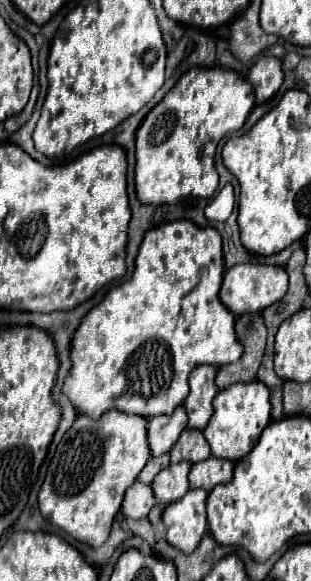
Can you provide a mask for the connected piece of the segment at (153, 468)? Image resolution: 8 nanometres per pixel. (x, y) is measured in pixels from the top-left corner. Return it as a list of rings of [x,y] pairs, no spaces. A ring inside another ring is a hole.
[[[163,454],[163,456],[157,456],[157,458],[149,458],[147,466],[141,470],[139,474],[139,482],[145,482],[145,484],[151,484],[153,478],[169,466],[169,454]]]

